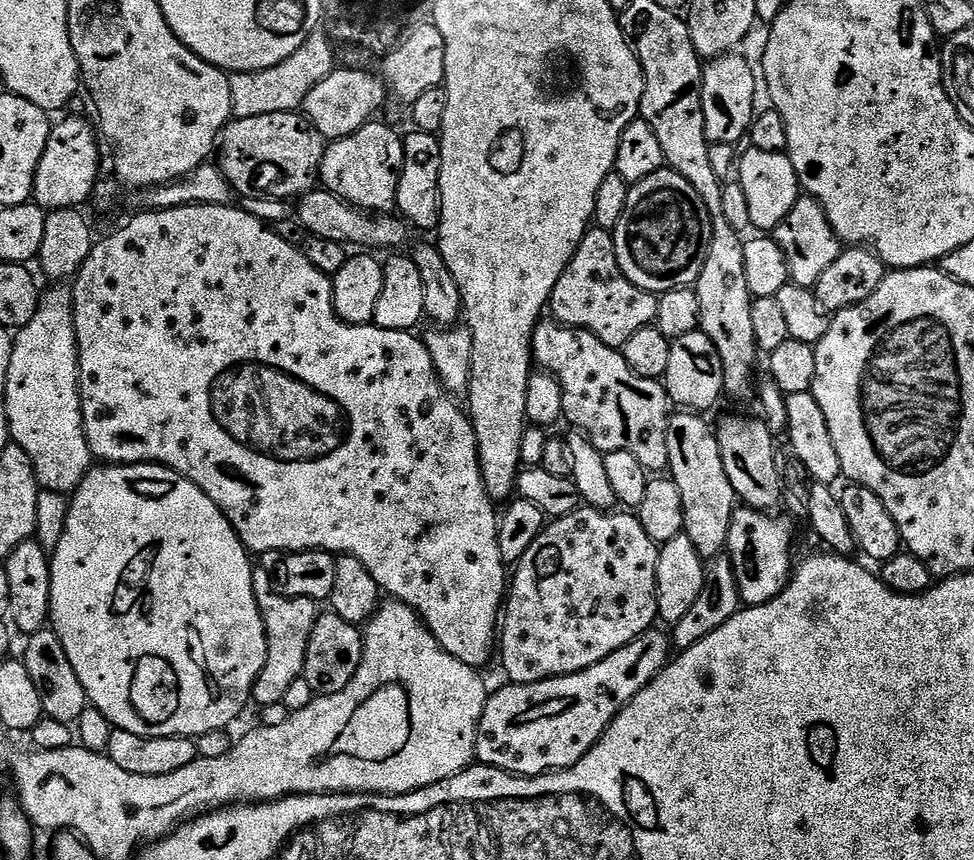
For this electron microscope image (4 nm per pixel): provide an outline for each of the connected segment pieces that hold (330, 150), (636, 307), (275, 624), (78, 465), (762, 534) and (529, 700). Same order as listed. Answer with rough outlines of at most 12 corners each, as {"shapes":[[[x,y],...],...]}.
{"shapes":[[[369,122],[325,147],[319,183],[369,214],[395,209],[404,142]],[[592,226],[550,312],[620,350],[660,301],[622,274],[613,233]],[[253,571],[268,639],[254,682],[260,708],[282,704],[302,679],[317,601],[282,594]],[[71,287],[15,333],[11,443],[41,489],[75,492],[94,457]],[[737,507],[727,555],[745,605],[782,594],[792,528]],[[649,630],[594,666],[505,683],[476,760],[513,776],[572,768],[669,664]]]}

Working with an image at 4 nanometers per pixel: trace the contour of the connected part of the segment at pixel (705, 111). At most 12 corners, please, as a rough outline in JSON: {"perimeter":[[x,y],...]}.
{"perimeter":[[741,54],[704,64],[709,145],[739,145],[757,115],[758,72]]}

